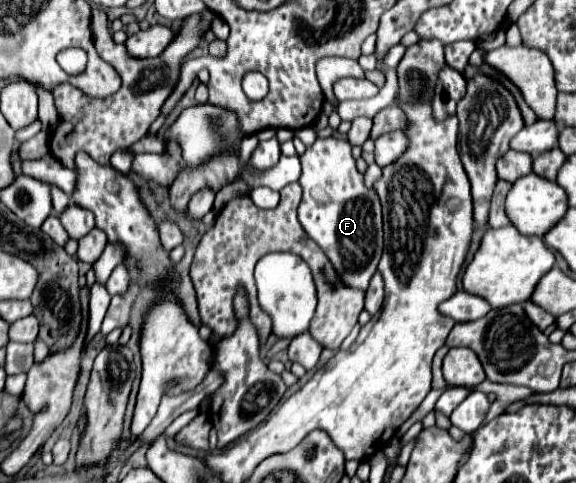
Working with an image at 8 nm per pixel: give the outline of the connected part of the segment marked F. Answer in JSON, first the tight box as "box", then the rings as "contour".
{"box":[298,136,382,290],"contour":[[[332,136],[324,140],[318,138],[300,156],[300,162],[302,162],[302,176],[298,182],[302,186],[302,202],[298,210],[298,220],[302,228],[324,250],[344,286],[366,290],[382,254],[382,210],[378,196],[374,194],[372,188],[364,186],[364,178],[358,172],[356,162],[352,158],[352,146],[346,140],[338,140]]]}

